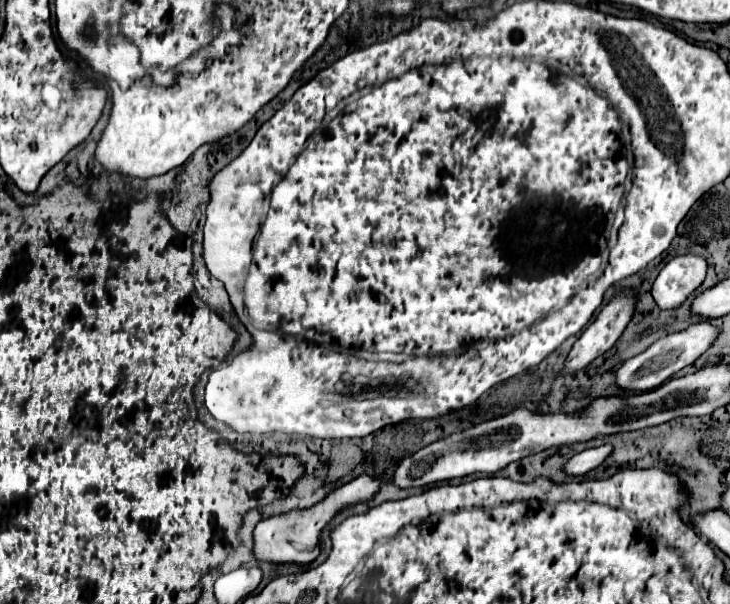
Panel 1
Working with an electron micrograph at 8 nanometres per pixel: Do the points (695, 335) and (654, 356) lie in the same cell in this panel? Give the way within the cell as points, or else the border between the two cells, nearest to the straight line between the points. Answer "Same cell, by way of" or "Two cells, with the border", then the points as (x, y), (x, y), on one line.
Same cell, by way of (664, 357)

